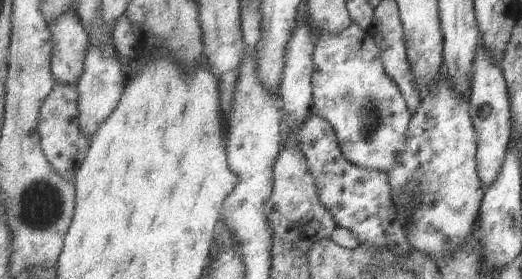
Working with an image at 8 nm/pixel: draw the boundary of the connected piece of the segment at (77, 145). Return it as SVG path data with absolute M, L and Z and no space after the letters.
M58 82L55 90L51 91L43 103L38 128L42 138L42 149L50 159L50 163L59 174L73 182L81 165L86 161L91 146L88 136L82 131L80 125L78 102L78 85L64 85Z

